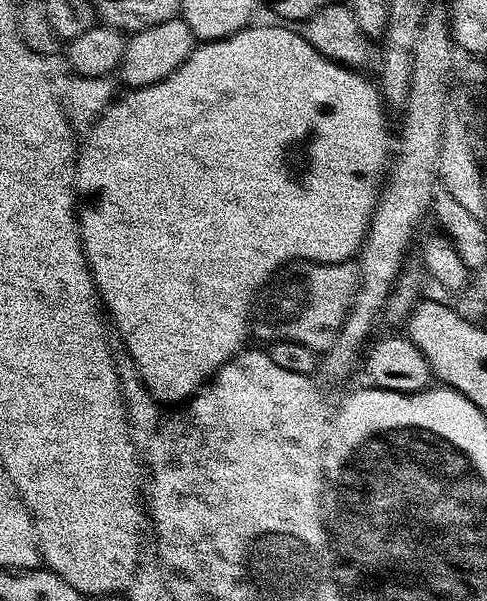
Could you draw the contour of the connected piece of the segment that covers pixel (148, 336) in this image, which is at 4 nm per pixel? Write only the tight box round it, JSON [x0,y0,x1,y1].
[75,26,391,406]

